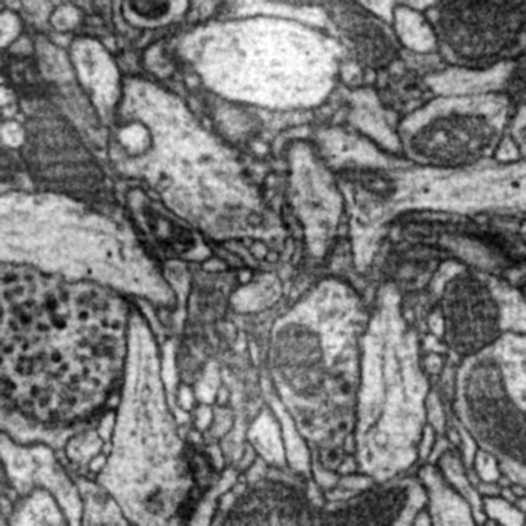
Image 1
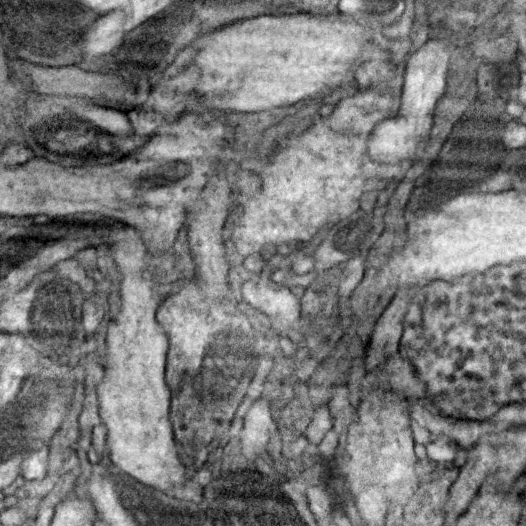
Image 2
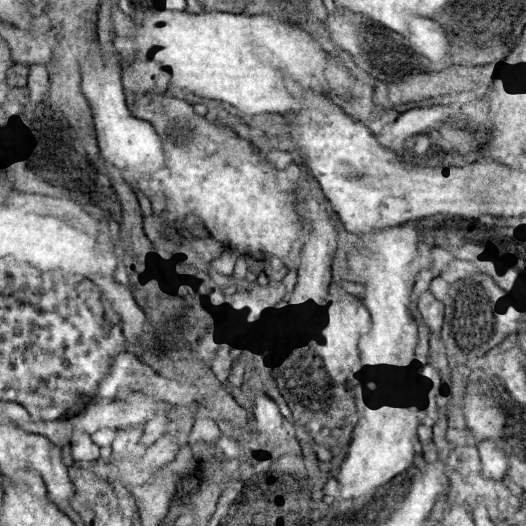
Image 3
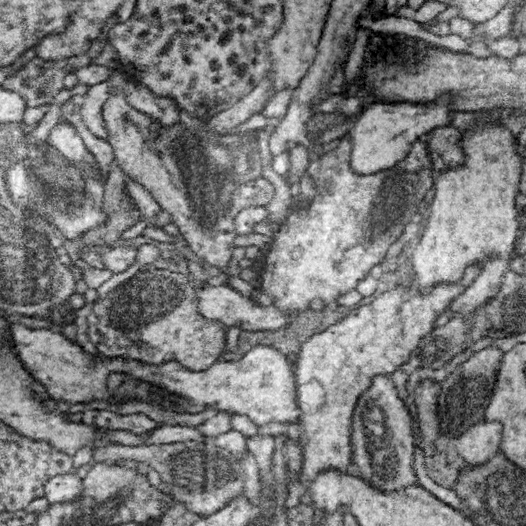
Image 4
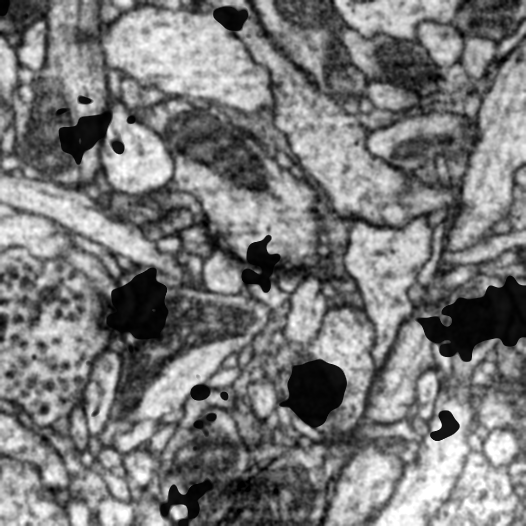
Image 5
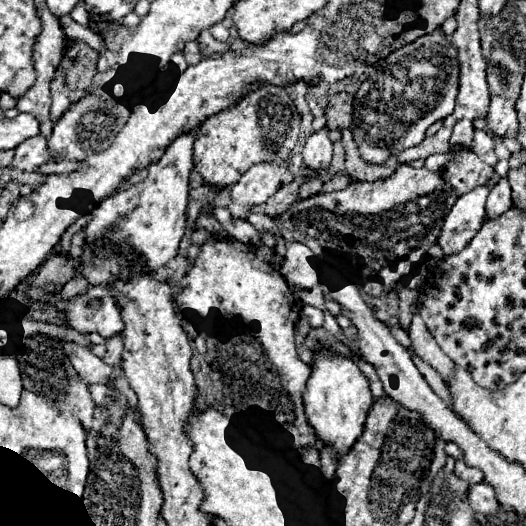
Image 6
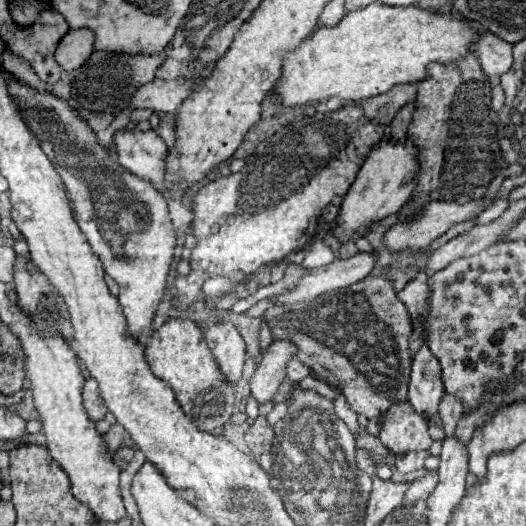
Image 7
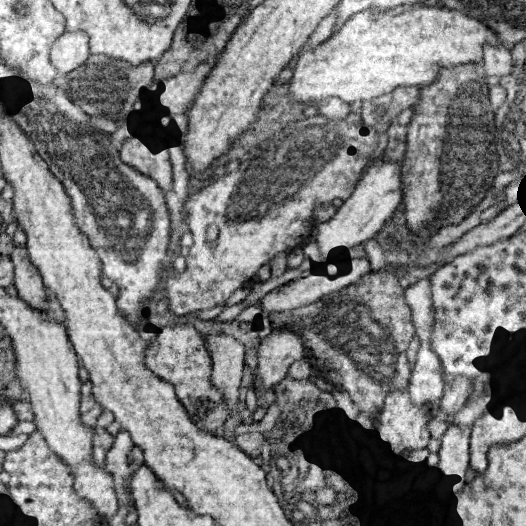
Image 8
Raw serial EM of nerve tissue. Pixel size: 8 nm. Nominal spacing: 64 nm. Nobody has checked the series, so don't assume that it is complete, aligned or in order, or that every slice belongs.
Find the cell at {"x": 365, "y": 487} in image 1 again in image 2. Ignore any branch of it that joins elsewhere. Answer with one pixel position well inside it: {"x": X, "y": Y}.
{"x": 187, "y": 491}

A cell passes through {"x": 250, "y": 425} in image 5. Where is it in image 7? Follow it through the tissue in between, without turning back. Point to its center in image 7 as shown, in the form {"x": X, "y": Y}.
{"x": 259, "y": 437}

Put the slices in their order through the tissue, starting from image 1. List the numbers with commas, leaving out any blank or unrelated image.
1, 2, 3, 4, 5, 6, 7, 8

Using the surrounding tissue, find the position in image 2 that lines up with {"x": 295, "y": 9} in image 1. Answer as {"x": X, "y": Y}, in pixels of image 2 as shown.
{"x": 230, "y": 9}

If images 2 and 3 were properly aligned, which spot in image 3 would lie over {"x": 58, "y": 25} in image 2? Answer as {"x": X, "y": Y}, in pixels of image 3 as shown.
{"x": 467, "y": 25}

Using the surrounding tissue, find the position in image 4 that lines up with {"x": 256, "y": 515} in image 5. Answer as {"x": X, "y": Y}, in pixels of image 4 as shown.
{"x": 11, "y": 247}

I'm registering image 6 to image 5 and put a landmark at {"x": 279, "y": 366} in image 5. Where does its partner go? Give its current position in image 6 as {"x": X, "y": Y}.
{"x": 292, "y": 163}

